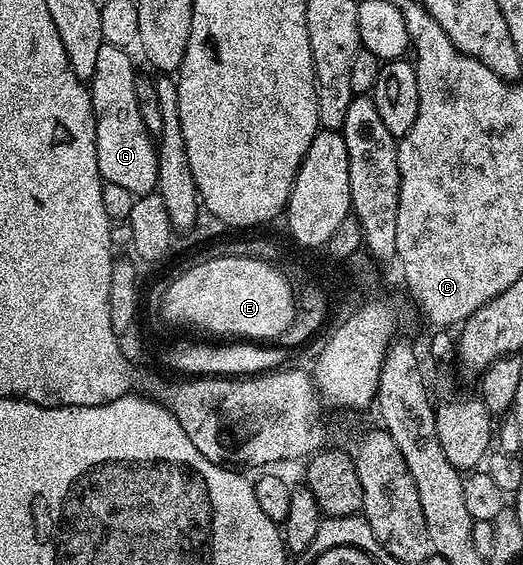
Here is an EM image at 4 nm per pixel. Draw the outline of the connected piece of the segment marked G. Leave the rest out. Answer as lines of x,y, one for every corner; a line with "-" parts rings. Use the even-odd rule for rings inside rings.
103,42
100,54
96,57
96,69
93,79
89,80
88,90
90,100
94,106
94,120
96,121
96,157
98,168
103,180
122,191
127,191
130,197
139,197
153,192
158,185
158,152
156,143
144,127
143,118
136,103
136,63
129,50

